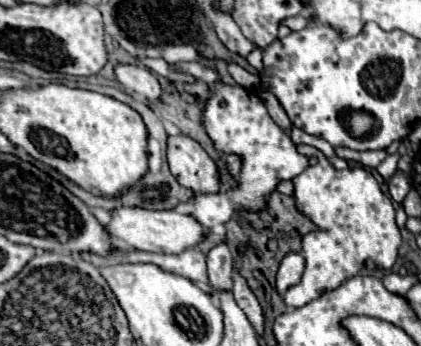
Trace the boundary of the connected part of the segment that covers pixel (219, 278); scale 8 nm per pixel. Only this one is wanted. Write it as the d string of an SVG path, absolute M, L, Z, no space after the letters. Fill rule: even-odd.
M218 244L208 252L208 276L210 286L216 292L232 290L232 256L226 244Z

